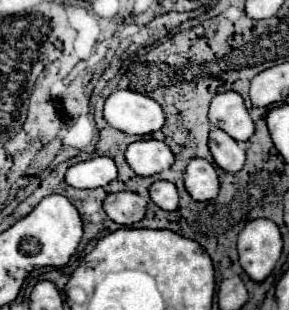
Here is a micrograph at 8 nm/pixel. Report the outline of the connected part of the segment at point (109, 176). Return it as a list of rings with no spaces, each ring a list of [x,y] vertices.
[[[105,156],[77,162],[65,174],[65,182],[73,188],[99,188],[107,186],[115,178],[117,178],[117,166],[111,158]]]

